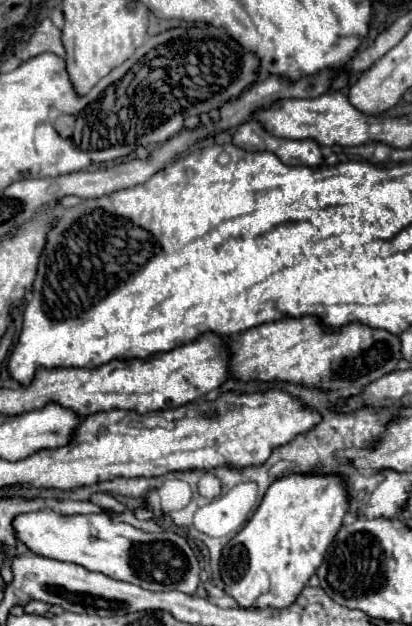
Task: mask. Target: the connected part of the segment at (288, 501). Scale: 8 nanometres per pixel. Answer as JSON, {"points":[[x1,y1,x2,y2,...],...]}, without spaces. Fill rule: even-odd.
{"points":[[293,474,269,486,249,522,227,542,219,562,225,592,239,608,289,608,319,568,347,512,347,488,339,476]]}

